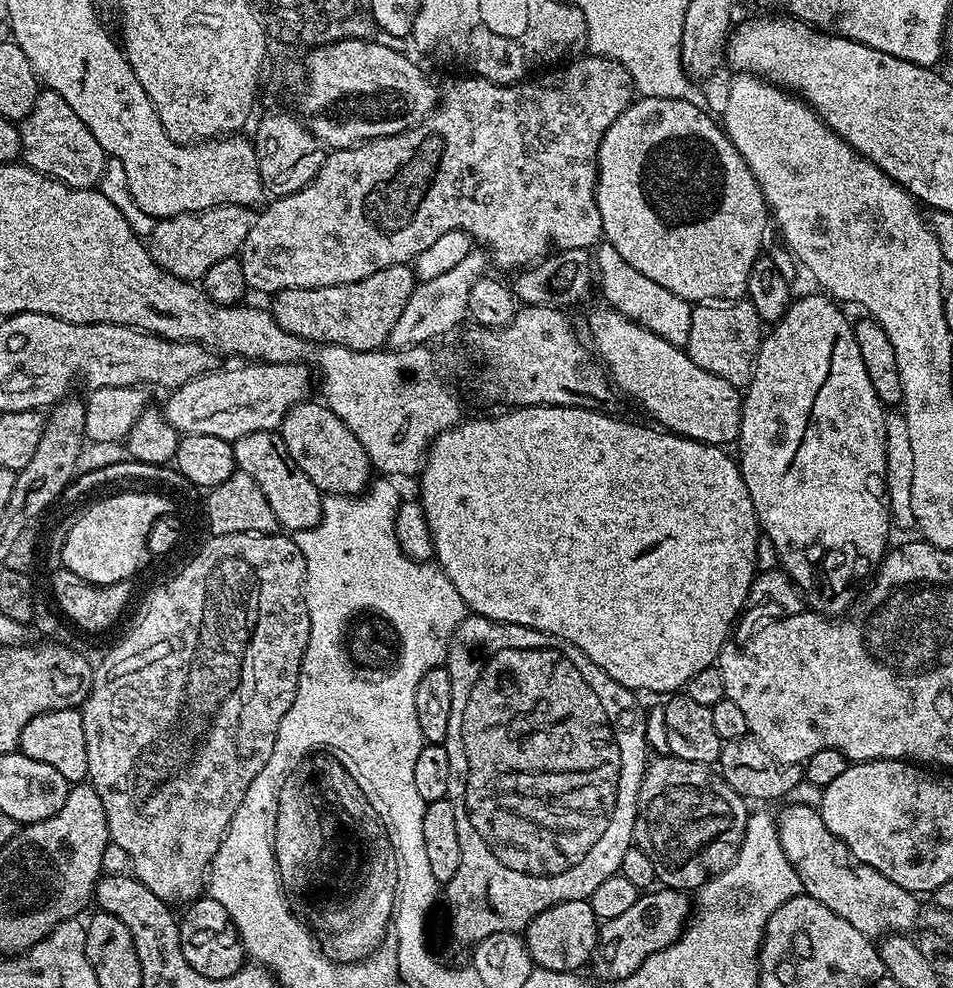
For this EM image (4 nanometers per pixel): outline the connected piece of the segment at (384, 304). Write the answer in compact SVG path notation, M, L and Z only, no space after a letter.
M395 264L358 282L325 288L287 288L271 297L270 311L282 330L309 344L337 344L355 352L375 352L387 345L390 330L406 310L417 283L409 265Z

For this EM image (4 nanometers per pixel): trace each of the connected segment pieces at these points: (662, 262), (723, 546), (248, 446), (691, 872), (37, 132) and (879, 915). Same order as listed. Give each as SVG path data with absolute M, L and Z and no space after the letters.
M636 98L628 105L625 112L620 115L616 121L606 130L606 134L600 143L600 149L596 155L596 201L598 202L598 214L602 218L602 236L607 243L614 246L614 250L618 250L618 254L622 254L622 258L626 258L626 262L630 262L630 266L634 266L634 270L638 270L642 274L646 274L646 278L658 282L658 286L666 286L666 290L670 290L674 294L678 294L678 298L689 302L735 302L747 293L748 279L750 278L750 266L754 266L754 262L762 255L760 248L764 244L764 231L767 230L768 224L770 228L770 213L768 211L768 203L765 202L763 194L760 192L758 182L754 178L754 174L746 166L746 162L738 154L738 150L729 142L728 136L724 133L723 127L719 123L716 124L706 114L707 111L698 105L692 105L684 100L671 100L670 98Z
M533 404L531 406L516 406L505 416L496 416L493 420L468 420L456 424L452 428L447 428L442 434L438 434L432 441L432 447L428 450L428 455L424 462L424 467L418 473L420 480L420 497L418 503L422 513L423 523L428 523L428 532L432 535L432 548L436 551L435 563L444 571L444 576L454 582L454 590L462 594L464 603L468 605L469 613L477 616L485 616L491 620L496 620L499 624L517 624L523 628L533 628L539 632L545 632L551 636L565 640L568 644L574 645L594 666L598 666L614 682L633 690L644 692L664 692L663 694L676 694L681 691L694 678L694 674L699 674L702 670L713 667L720 659L720 652L724 645L729 643L728 631L732 628L732 623L736 620L736 615L748 604L748 595L752 579L756 577L756 543L761 531L760 523L756 520L754 502L750 502L750 490L746 490L746 482L740 473L739 463L727 456L723 447L715 444L703 444L697 440L687 440L685 436L677 436L676 433L661 430L659 427L643 428L640 424L631 424L628 420L619 420L616 416L607 416L604 410L595 408L567 408L566 406L554 406L553 404Z
M279 431L246 434L232 444L232 449L237 469L258 482L281 529L295 534L318 526L324 513L324 496L316 489L314 482L302 474L302 466L290 458L290 450L286 450L286 442L282 442Z
M671 754L657 755L645 767L636 799L636 825L632 831L635 847L641 848L646 858L654 862L656 879L663 887L699 890L736 856L748 825L750 808L747 806L745 797L735 792L715 767L686 762Z
M51 90L41 91L19 129L23 163L35 172L71 188L95 189L99 185L103 177L106 154L102 146L98 146L98 138L94 138L94 134L86 130L86 122L82 122L82 118L78 118L74 110L70 110L62 94Z
M792 804L789 808L782 809L776 816L776 829L778 842L786 858L800 876L801 889L818 902L822 902L822 906L830 906L830 910L844 918L856 930L861 930L869 938L882 938L892 933L910 932L919 922L922 908L916 901L919 900L917 893L907 892L902 886L890 882L890 878L886 878L870 866L855 864L847 846L834 834L830 834L830 830L826 830L826 822L822 822L819 811L813 805L811 808L808 804Z

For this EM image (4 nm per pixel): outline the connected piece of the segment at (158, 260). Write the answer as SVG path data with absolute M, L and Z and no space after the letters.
M219 204L201 212L183 212L157 219L150 237L152 260L163 272L183 280L203 281L206 270L210 270L214 262L222 262L222 258L239 253L246 242L246 234L250 234L253 219L252 208L237 204Z

